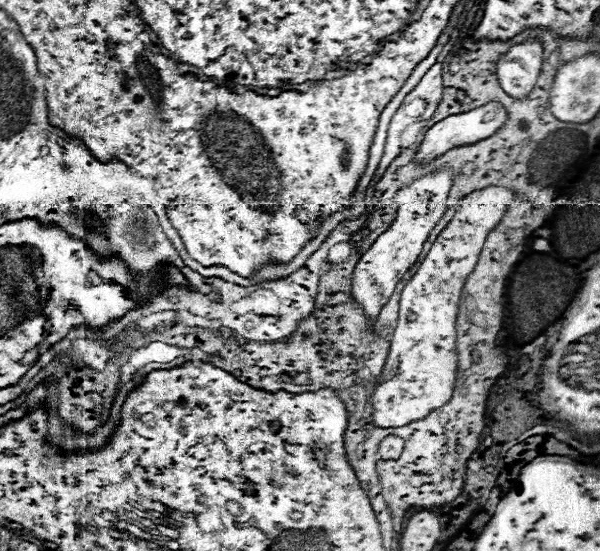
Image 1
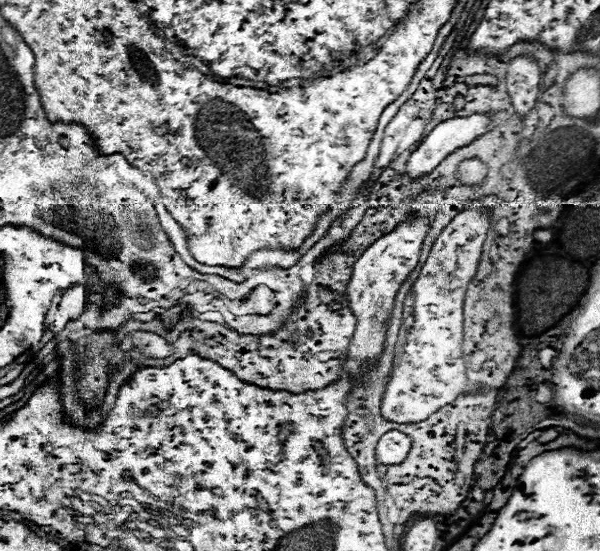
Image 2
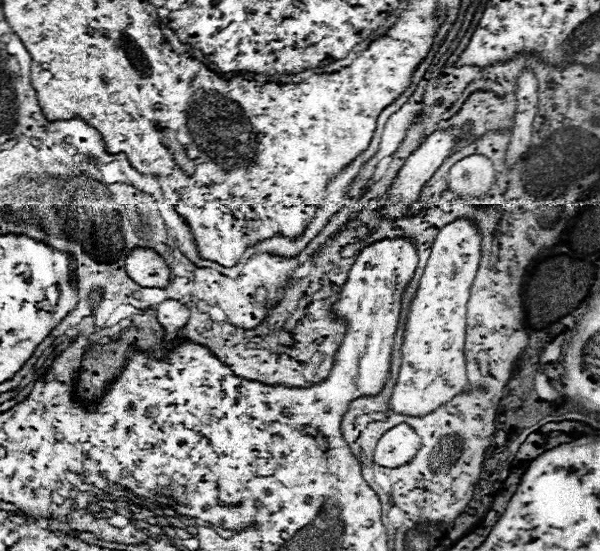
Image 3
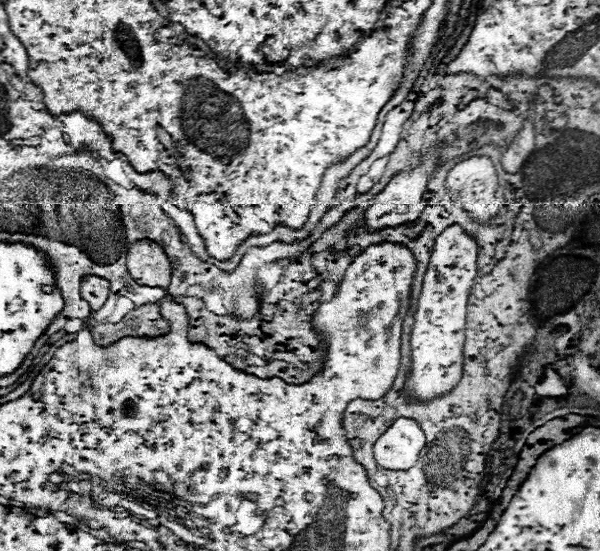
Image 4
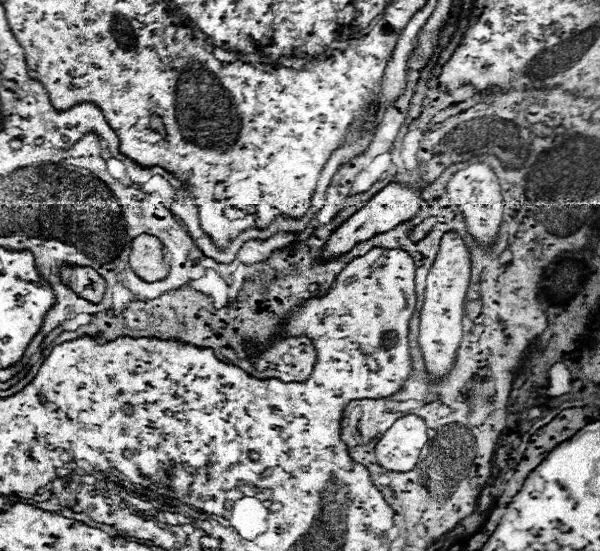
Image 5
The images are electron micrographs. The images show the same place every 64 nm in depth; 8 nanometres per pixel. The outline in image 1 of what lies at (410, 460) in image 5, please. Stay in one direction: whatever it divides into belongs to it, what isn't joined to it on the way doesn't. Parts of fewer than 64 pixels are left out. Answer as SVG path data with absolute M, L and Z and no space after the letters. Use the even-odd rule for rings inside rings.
M390 434L390 436L386 436L380 442L380 446L378 446L378 458L380 460L396 460L396 458L400 458L402 450L404 450L404 440Z

